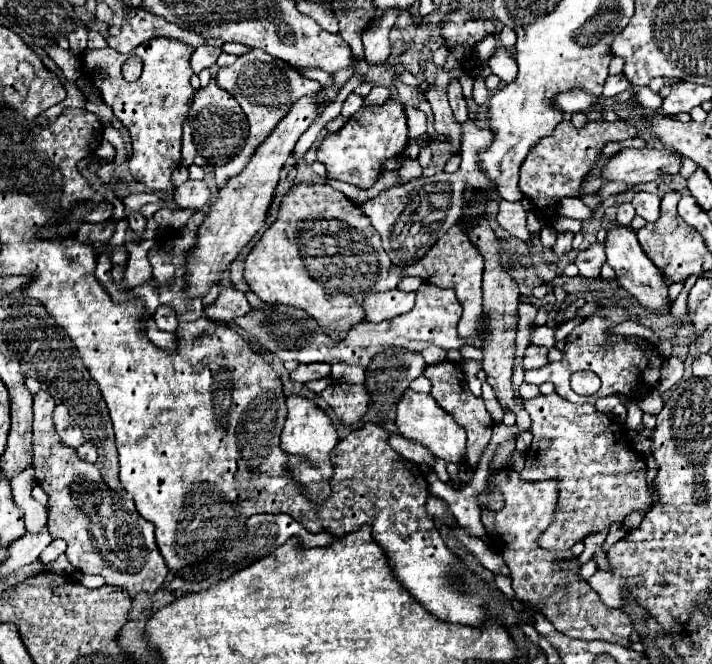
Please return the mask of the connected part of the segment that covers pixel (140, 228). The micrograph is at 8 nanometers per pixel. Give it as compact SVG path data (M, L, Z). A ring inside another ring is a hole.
M132 212L130 218L128 218L128 224L130 224L130 228L132 228L134 236L136 236L136 242L140 242L140 240L142 240L142 234L144 234L144 230L146 230L146 220L144 220L144 216L142 216L140 212Z

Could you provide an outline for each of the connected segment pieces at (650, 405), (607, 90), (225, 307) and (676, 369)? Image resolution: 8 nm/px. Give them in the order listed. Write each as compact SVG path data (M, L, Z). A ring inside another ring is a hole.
M654 388L654 390L648 392L646 396L642 396L642 400L638 400L638 406L640 406L640 410L642 410L644 414L656 416L656 414L662 410L664 402L662 402L662 398L660 398L660 392Z
M618 74L618 76L608 76L608 80L606 80L606 84L604 84L604 96L606 98L612 98L612 96L616 96L616 94L620 94L620 92L624 92L624 90L628 90L630 86L628 86L628 82L626 82L626 78L624 78L624 74Z
M222 288L216 304L206 306L206 316L210 320L218 320L218 318L232 320L236 316L244 316L250 310L252 310L252 306L248 304L248 300L242 292L232 290L232 288Z
M668 358L662 366L662 380L658 384L658 390L664 394L666 390L670 390L674 384L678 384L682 380L684 374L684 366L678 358Z

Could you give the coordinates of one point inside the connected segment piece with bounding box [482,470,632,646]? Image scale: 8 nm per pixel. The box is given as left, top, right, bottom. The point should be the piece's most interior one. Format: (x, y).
(548, 580)

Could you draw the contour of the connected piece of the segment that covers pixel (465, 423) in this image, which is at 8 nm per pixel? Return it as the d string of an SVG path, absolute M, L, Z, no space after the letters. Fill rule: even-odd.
M442 362L442 364L434 364L428 366L424 376L432 382L432 398L438 402L440 408L444 408L458 424L462 424L462 428L468 434L468 446L466 446L466 464L468 466L476 466L486 444L492 438L492 418L484 406L484 400L476 398L468 388L466 388L466 380L462 374L462 368L454 362Z

